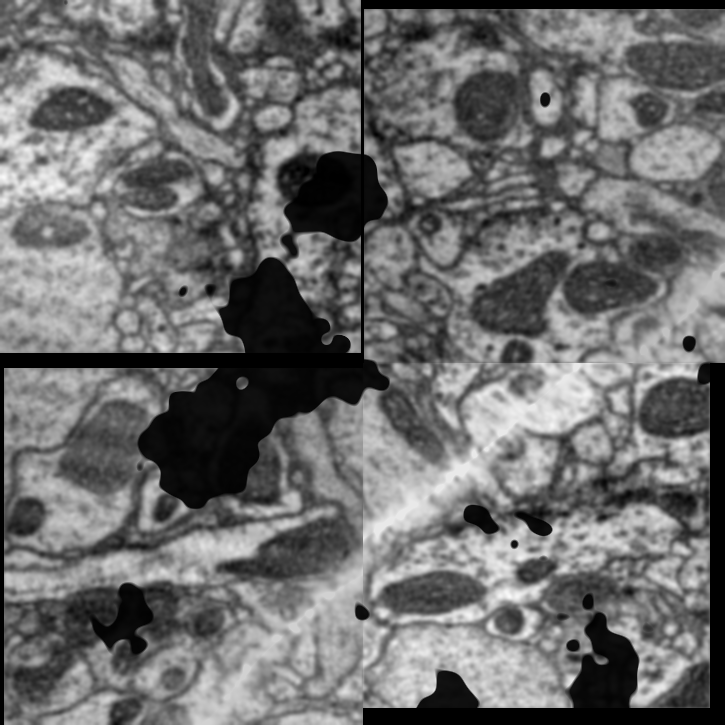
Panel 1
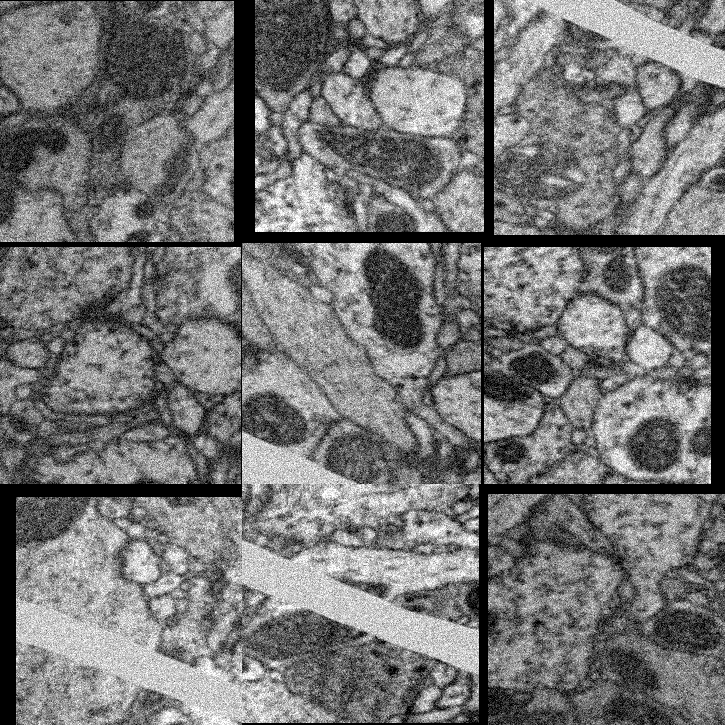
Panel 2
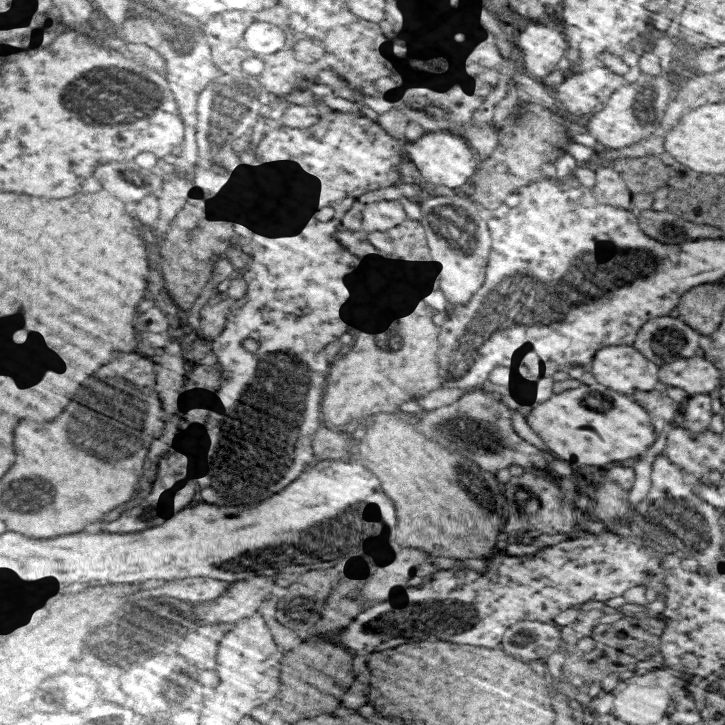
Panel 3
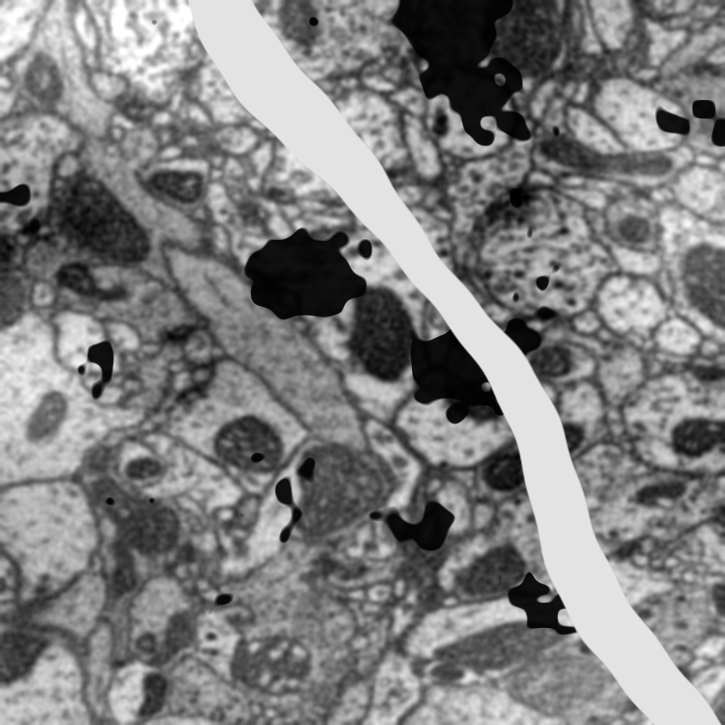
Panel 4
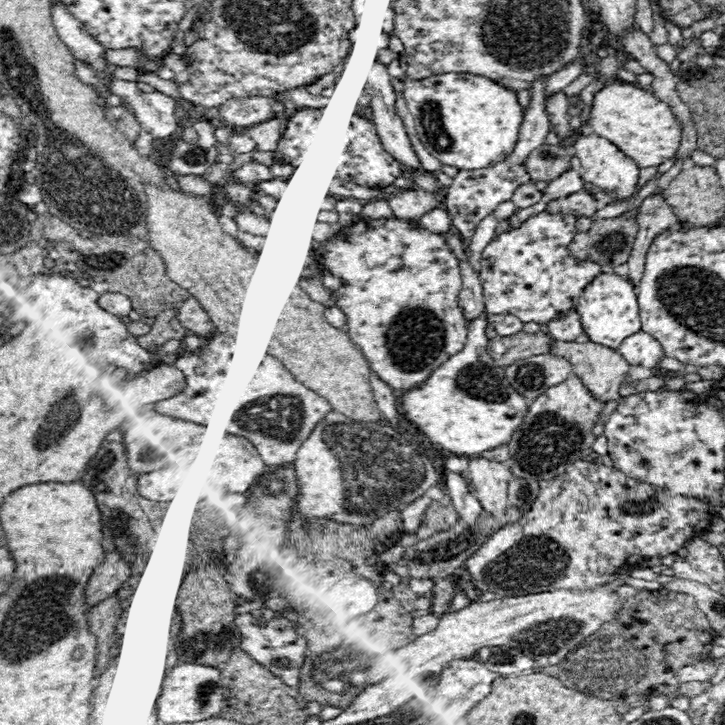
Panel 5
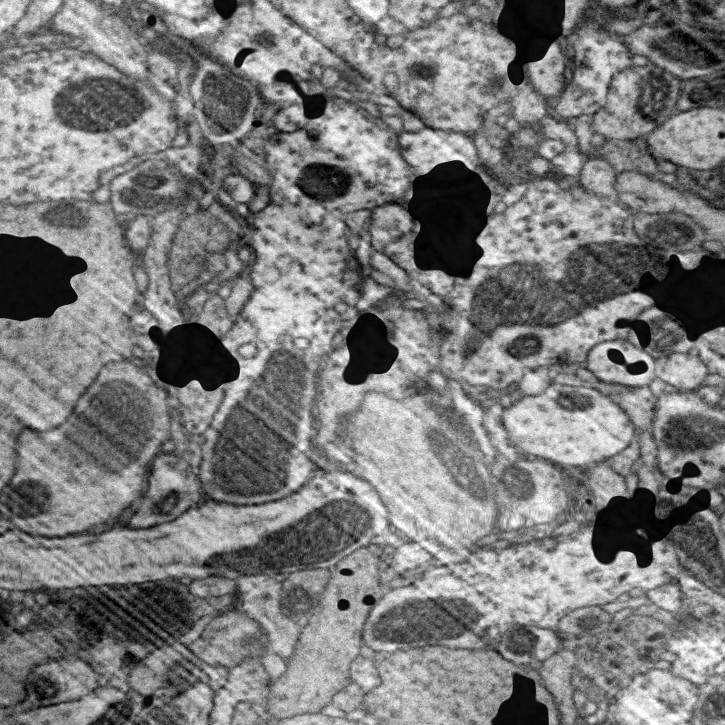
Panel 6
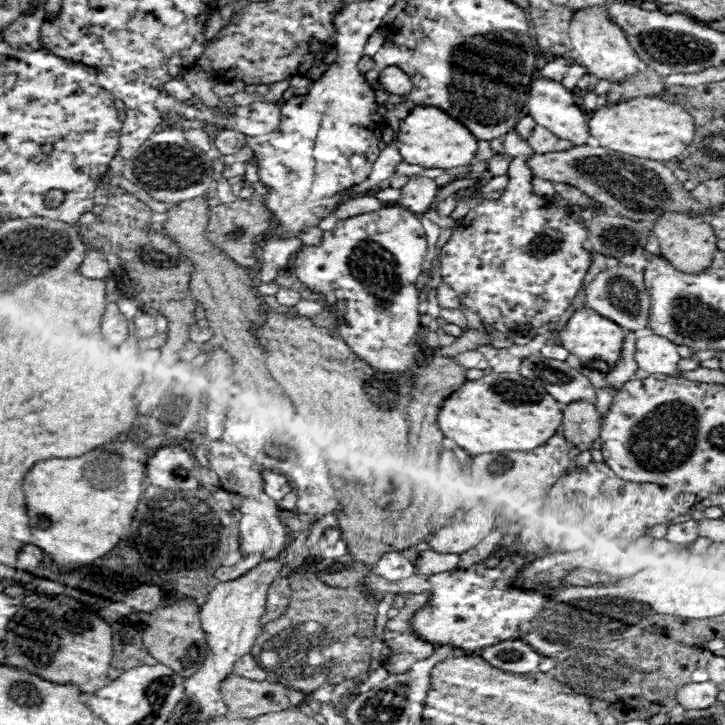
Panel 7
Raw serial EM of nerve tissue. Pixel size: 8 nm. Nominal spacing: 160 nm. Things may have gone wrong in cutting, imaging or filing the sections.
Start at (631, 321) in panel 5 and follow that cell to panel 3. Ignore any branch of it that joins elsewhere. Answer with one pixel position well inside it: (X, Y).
(624, 369)

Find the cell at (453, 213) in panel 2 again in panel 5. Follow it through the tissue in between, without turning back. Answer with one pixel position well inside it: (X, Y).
(694, 192)

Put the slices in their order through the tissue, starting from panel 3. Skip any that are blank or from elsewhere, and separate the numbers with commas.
3, 6, 1, 7, 2, 4, 5

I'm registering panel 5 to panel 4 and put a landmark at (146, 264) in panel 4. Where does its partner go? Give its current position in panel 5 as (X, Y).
(142, 233)

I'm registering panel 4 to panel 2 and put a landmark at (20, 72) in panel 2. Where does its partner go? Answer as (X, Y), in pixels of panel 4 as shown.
(25, 538)

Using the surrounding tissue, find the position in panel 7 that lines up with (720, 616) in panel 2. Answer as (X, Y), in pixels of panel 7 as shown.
(209, 149)

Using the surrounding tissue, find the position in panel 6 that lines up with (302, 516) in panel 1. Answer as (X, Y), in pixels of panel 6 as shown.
(306, 503)

